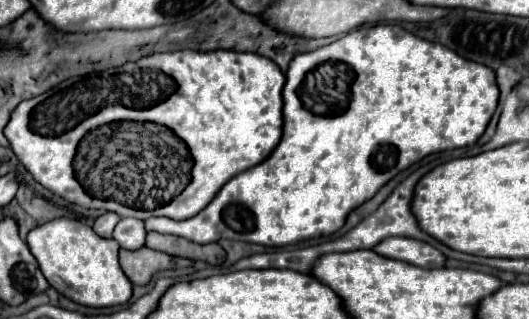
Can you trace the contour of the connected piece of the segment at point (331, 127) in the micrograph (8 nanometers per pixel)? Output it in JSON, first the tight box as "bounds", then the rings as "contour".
{"bounds":[146,24,498,246],"contour":[[[396,24],[362,26],[356,30],[350,30],[348,34],[344,34],[342,38],[334,40],[328,46],[322,46],[322,48],[316,48],[312,52],[304,52],[304,54],[298,54],[296,58],[292,58],[288,72],[286,72],[286,86],[284,86],[284,134],[282,134],[282,140],[276,146],[276,150],[270,154],[270,158],[266,158],[264,162],[260,162],[258,166],[254,166],[250,170],[240,172],[230,182],[226,182],[224,188],[214,196],[214,200],[202,212],[192,216],[190,220],[182,220],[182,222],[170,220],[170,218],[146,220],[146,230],[182,236],[182,238],[188,238],[196,244],[208,244],[208,242],[218,242],[218,240],[226,238],[226,240],[254,242],[254,244],[262,244],[262,246],[288,246],[288,244],[296,244],[296,242],[306,240],[306,238],[330,236],[344,226],[346,216],[356,206],[370,200],[378,192],[380,186],[384,186],[398,172],[406,170],[410,164],[418,162],[420,158],[424,158],[428,154],[452,150],[452,148],[456,148],[456,144],[458,144],[458,148],[462,148],[462,142],[466,146],[466,140],[476,142],[484,134],[496,106],[498,106],[498,86],[496,86],[496,78],[494,78],[492,68],[488,68],[484,64],[476,64],[472,60],[466,60],[464,56],[450,52],[450,48],[446,48],[442,44],[426,42],[426,40],[402,30]]]}

